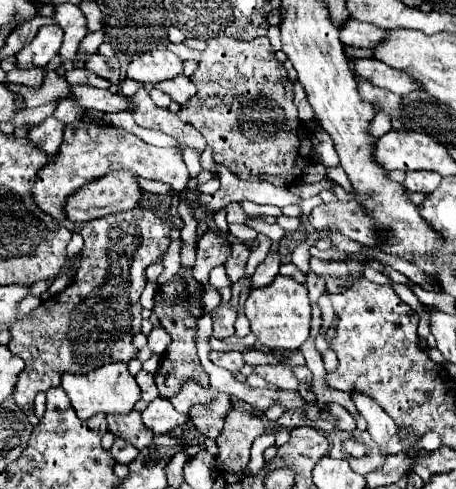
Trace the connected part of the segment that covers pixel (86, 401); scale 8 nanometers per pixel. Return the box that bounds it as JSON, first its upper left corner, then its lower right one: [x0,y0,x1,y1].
[62,363,140,419]

